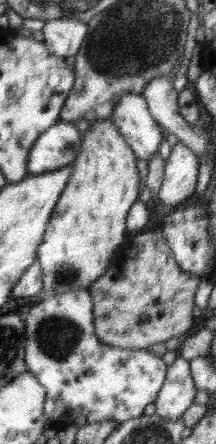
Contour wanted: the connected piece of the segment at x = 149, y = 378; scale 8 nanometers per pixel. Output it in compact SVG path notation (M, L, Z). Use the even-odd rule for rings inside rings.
M86 289L74 290L64 292L63 294L56 295L54 297L48 297L40 299L39 304L32 306L32 309L28 312L26 319L24 320L25 333L26 333L26 352L25 352L25 364L27 365L27 372L33 375L38 382L46 389L46 398L44 401L44 416L46 416L48 422L64 428L68 426L86 426L88 424L102 424L104 422L116 422L116 424L122 424L122 422L128 422L134 418L144 415L144 408L148 404L152 404L158 396L161 386L165 382L165 377L168 371L168 366L164 362L162 356L156 356L151 352L144 349L123 349L120 347L113 347L104 344L95 333L94 328L94 315L93 315L93 303L90 294Z

